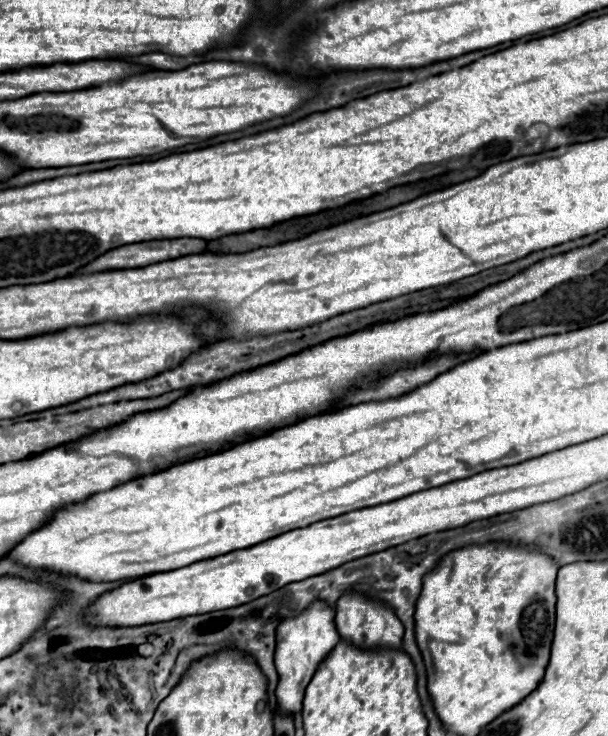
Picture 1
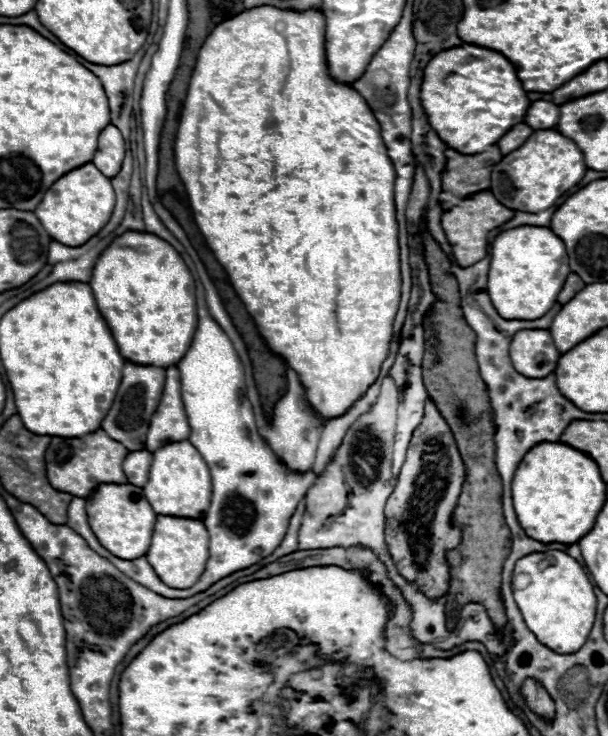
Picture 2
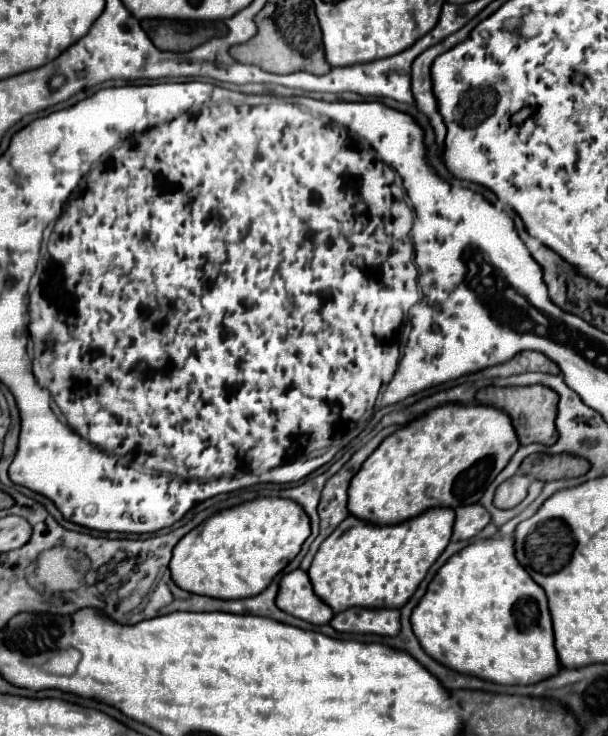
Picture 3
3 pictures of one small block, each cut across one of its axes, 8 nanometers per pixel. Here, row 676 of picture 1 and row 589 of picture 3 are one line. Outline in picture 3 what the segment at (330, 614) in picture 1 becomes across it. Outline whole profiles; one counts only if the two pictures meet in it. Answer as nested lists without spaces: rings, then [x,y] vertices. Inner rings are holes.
[[[300,568],[282,576],[280,590],[276,596],[276,606],[282,612],[306,620],[314,626],[328,624],[334,616],[332,610],[312,592],[310,578]]]

